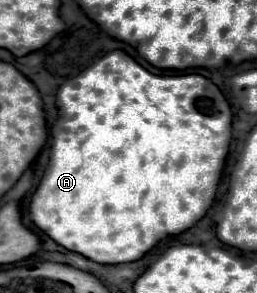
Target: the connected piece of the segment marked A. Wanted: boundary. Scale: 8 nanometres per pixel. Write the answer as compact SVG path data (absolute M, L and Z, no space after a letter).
M113 50L99 58L93 66L89 66L83 74L71 78L65 82L59 92L57 92L57 108L61 112L59 120L53 124L51 134L53 134L53 148L51 148L51 158L49 158L49 168L33 194L31 200L31 218L39 230L49 234L57 244L65 246L67 250L79 252L89 260L95 260L99 264L121 264L121 262L133 262L139 260L143 254L147 254L159 240L181 234L189 230L197 220L205 216L209 206L213 204L217 184L221 178L221 170L229 152L229 142L231 142L231 106L225 100L223 92L205 76L201 74L153 74L147 68L143 68L139 62L135 62L127 52L123 50Z

